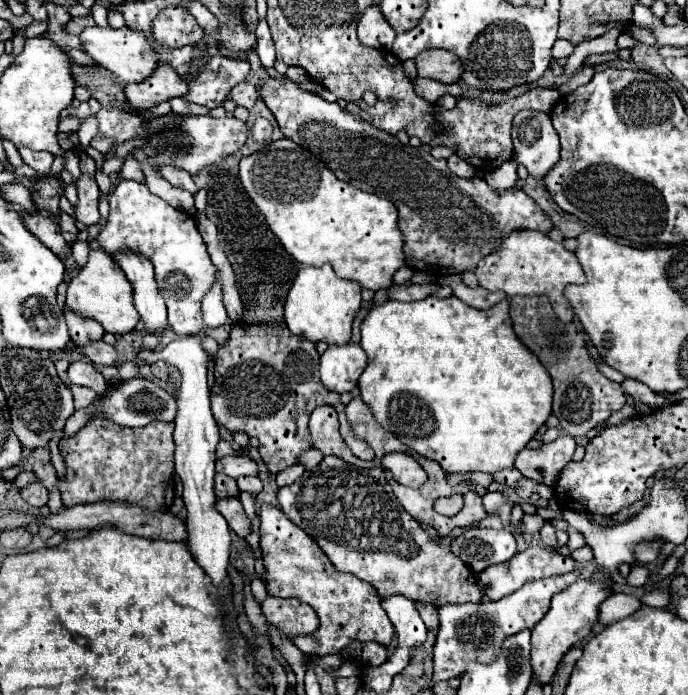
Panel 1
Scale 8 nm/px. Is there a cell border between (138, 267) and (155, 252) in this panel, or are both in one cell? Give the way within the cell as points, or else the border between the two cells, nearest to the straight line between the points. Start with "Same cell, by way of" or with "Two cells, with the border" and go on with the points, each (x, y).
Two cells, with the border (113, 257), (115, 257), (116, 254), (126, 253), (127, 251), (135, 252), (136, 254), (141, 254), (144, 258), (147, 258), (153, 264), (155, 274)

